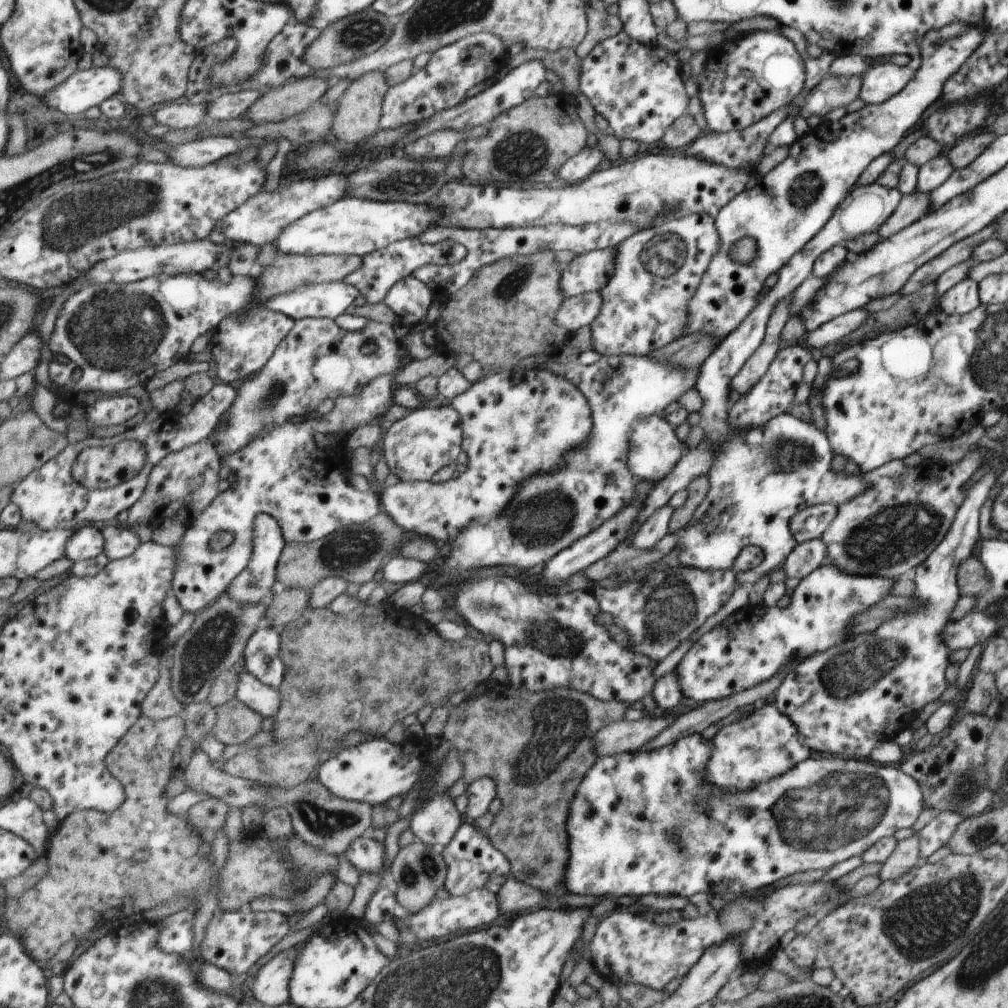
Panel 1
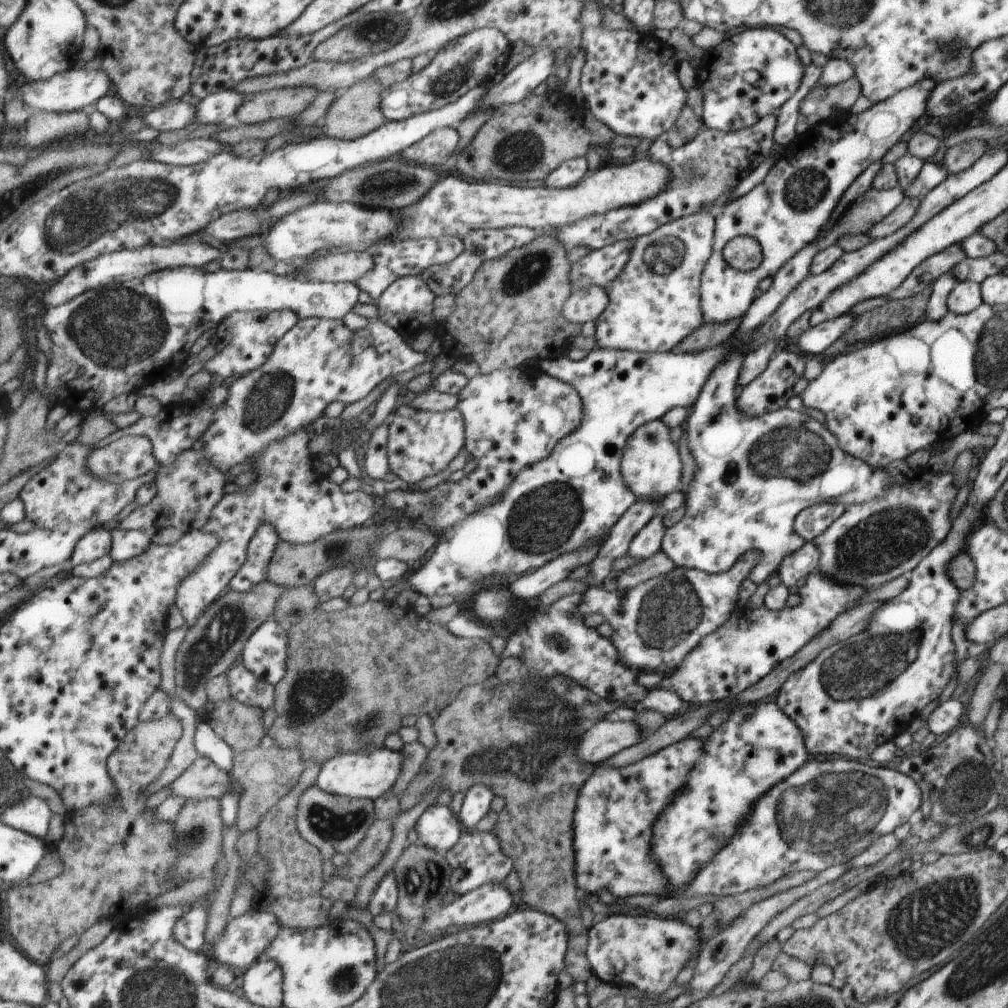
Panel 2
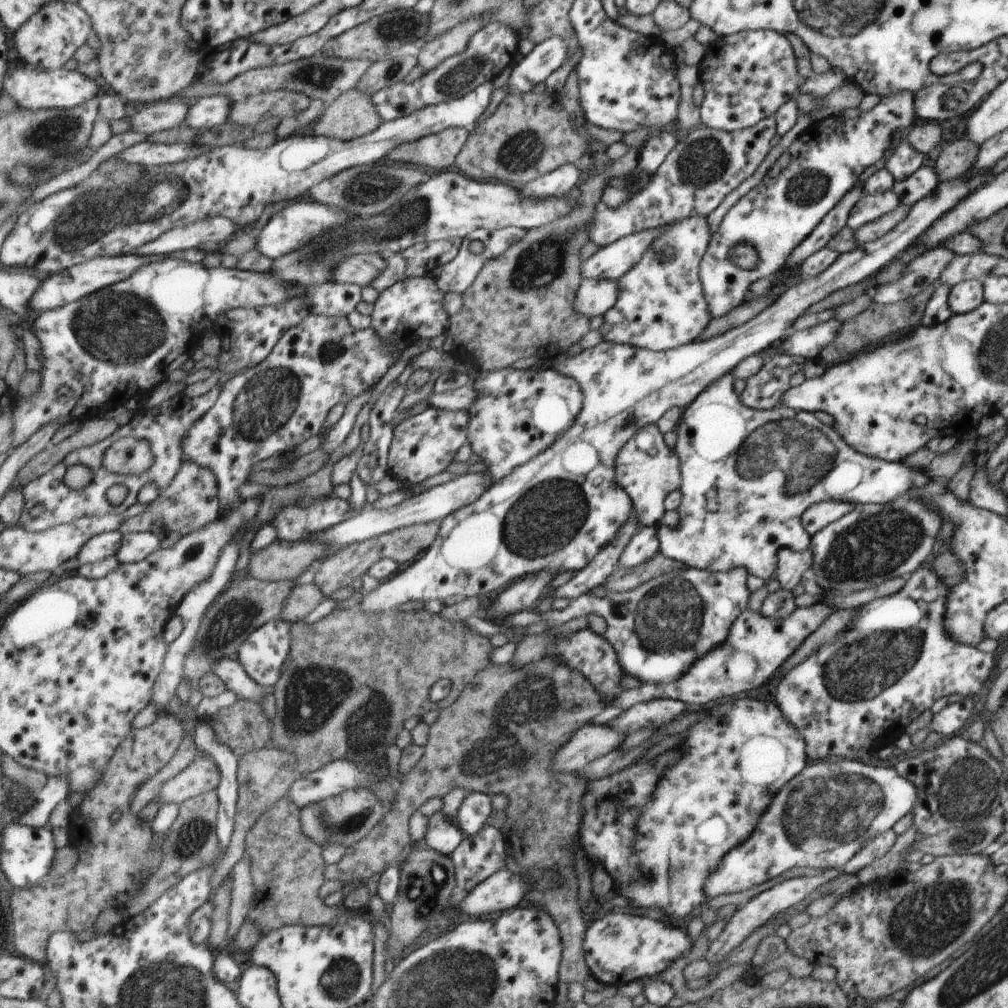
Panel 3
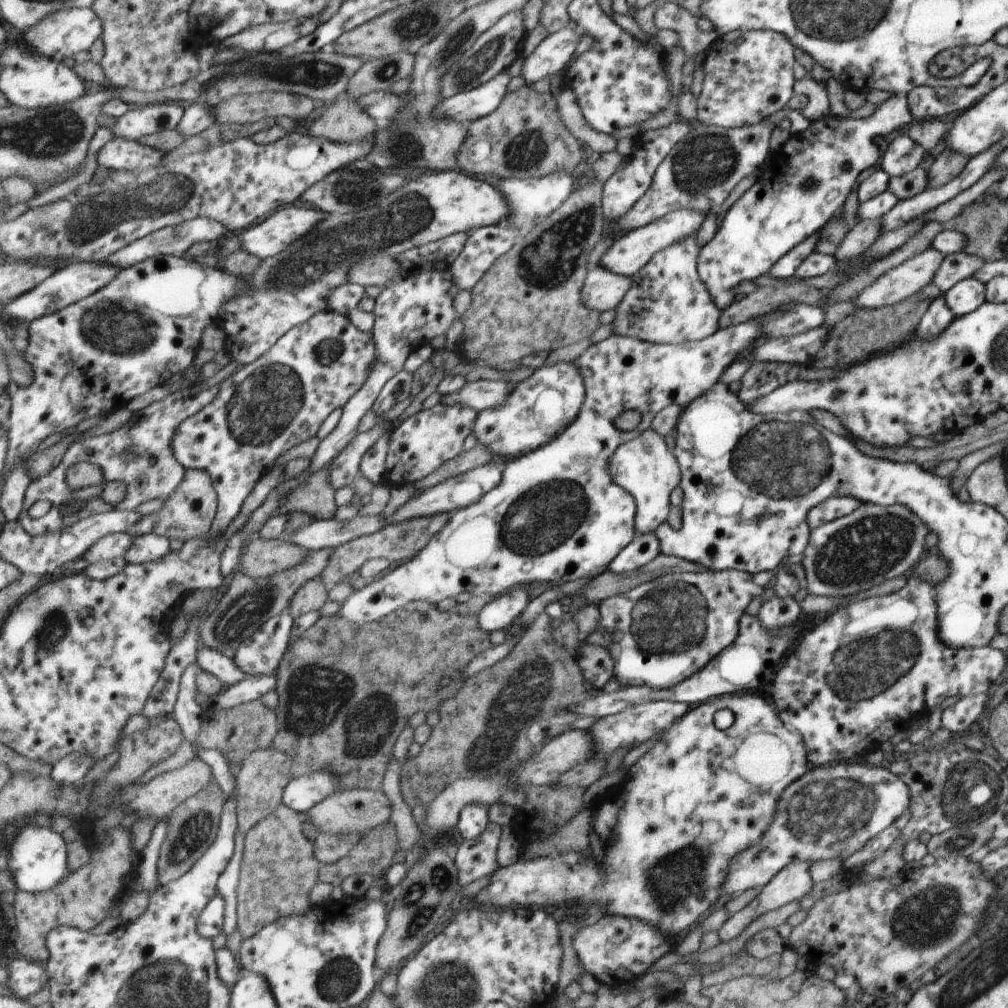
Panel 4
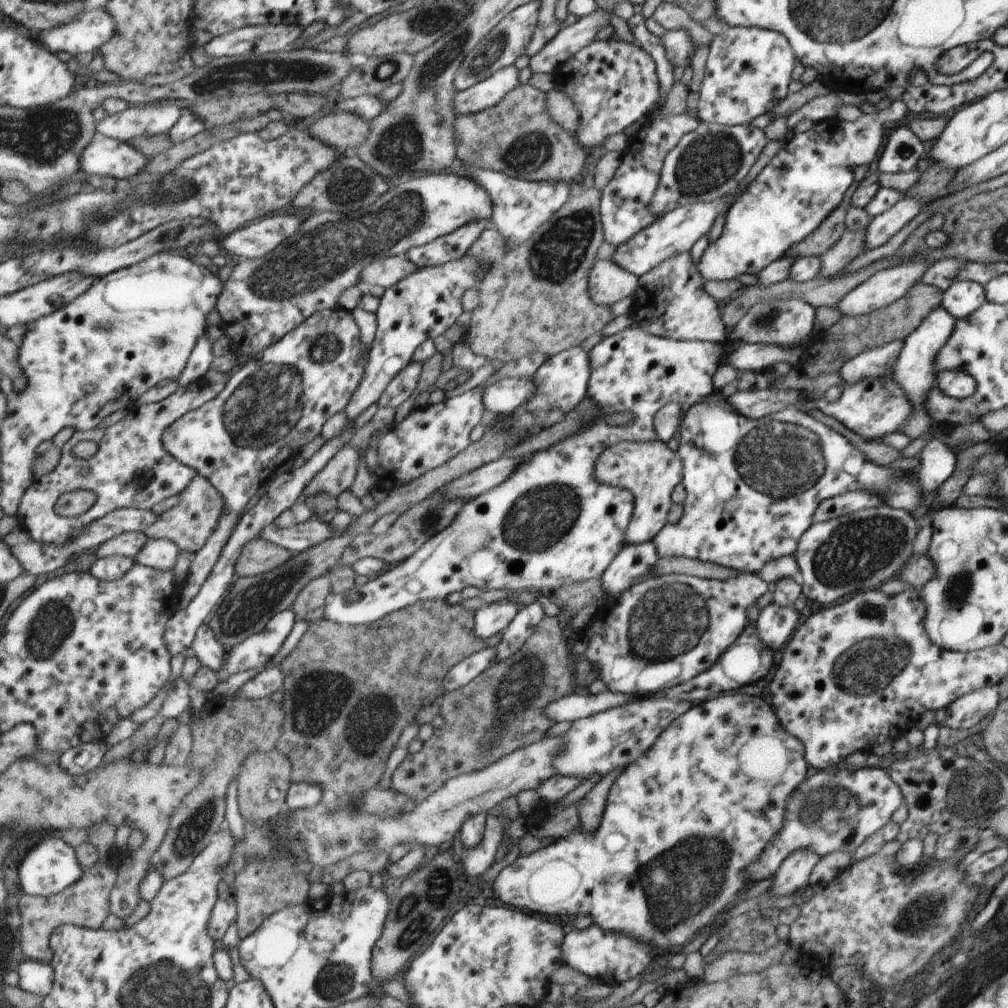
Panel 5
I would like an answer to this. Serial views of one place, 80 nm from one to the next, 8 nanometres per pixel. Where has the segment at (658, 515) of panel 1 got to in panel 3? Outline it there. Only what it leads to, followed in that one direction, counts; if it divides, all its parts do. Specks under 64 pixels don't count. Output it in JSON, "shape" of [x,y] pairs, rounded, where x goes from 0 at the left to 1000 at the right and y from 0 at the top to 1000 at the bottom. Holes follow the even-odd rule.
{"shape":[[[640,522],[634,524],[633,528],[626,532],[620,540],[618,548],[614,550],[613,563],[626,563],[642,556],[646,556],[653,548],[653,536],[650,530],[651,522]]]}

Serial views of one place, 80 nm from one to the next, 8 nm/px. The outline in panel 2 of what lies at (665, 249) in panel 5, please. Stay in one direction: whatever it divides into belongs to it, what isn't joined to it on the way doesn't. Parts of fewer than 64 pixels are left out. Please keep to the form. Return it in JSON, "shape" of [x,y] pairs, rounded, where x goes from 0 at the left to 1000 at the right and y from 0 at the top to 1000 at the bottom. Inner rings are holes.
{"shape":[[[614,238],[596,247],[589,247],[567,262],[567,289],[584,284],[603,283],[615,273],[627,256],[629,238]]]}

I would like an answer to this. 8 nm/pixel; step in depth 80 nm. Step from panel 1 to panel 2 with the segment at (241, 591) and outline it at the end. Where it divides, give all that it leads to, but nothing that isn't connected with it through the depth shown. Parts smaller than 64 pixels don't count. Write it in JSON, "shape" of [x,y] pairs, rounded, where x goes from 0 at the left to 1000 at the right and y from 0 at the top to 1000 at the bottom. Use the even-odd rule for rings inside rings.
{"shape":[[[267,518],[259,520],[250,540],[247,540],[247,557],[235,567],[227,584],[234,587],[247,587],[257,577],[264,577],[267,571],[267,558],[279,537],[275,524]]]}

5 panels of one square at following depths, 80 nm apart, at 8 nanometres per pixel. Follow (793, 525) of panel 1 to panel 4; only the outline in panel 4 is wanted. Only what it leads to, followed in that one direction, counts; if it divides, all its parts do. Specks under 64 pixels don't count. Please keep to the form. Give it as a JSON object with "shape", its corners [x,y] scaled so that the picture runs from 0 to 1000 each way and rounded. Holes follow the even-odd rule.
{"shape":[[[830,492],[819,495],[817,499],[811,500],[802,508],[801,522],[804,526],[814,523],[816,520],[849,507],[853,502],[854,498],[849,493]]]}

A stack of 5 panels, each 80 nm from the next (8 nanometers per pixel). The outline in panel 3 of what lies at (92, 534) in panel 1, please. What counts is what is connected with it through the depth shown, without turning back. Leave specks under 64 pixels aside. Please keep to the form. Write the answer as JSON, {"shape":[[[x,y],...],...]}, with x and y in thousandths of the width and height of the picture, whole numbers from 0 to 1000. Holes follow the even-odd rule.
{"shape":[[[112,527],[92,532],[84,542],[80,544],[76,552],[78,562],[84,560],[95,560],[106,554],[115,553],[116,548],[122,542],[122,528]]]}

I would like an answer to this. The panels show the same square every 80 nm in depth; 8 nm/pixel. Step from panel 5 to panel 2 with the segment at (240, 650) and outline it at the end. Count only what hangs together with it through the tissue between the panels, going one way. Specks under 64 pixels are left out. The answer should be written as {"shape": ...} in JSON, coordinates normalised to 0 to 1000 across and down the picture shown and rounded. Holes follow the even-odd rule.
{"shape":[[[269,612],[247,633],[238,650],[238,657],[259,677],[272,682],[283,671],[285,645],[287,625]]]}

